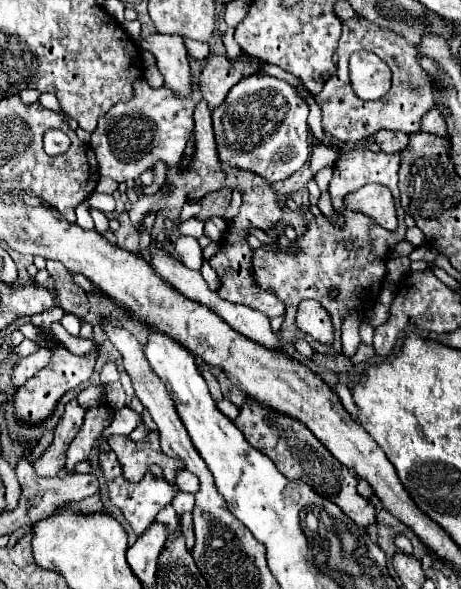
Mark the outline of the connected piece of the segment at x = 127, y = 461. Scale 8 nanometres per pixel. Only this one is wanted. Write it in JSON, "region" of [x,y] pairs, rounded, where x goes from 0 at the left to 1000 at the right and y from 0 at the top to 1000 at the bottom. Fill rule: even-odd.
{"region":[[[323,733],[306,750],[289,750],[280,740],[236,740],[241,764],[254,771],[254,781],[271,801],[271,812],[302,818],[323,798],[323,788],[341,788],[354,798],[354,808],[367,818],[380,818],[380,801],[397,795],[393,784],[380,784],[345,761],[345,733]]]}

